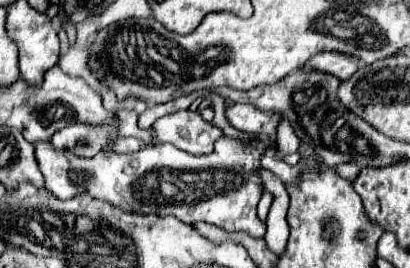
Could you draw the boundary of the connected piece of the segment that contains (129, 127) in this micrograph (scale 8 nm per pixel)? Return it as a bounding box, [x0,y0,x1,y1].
[116,111,148,143]

